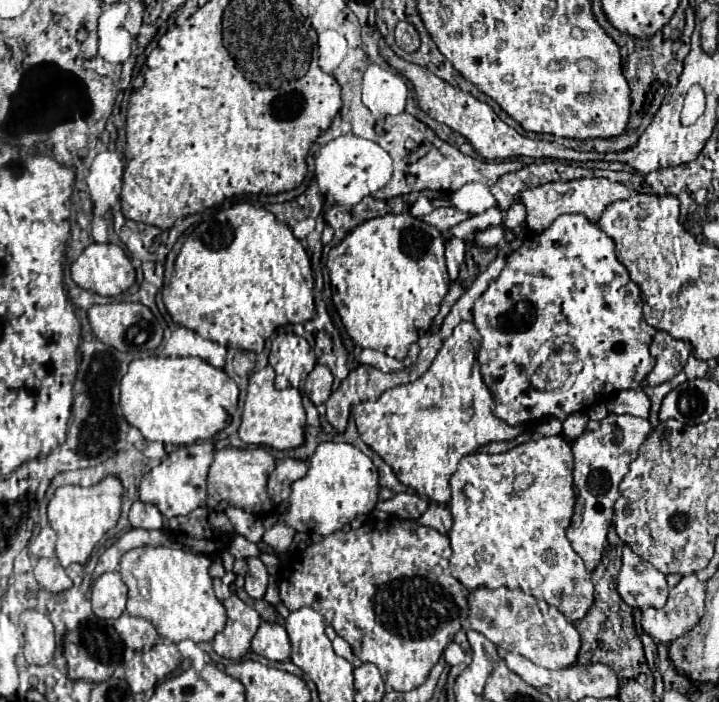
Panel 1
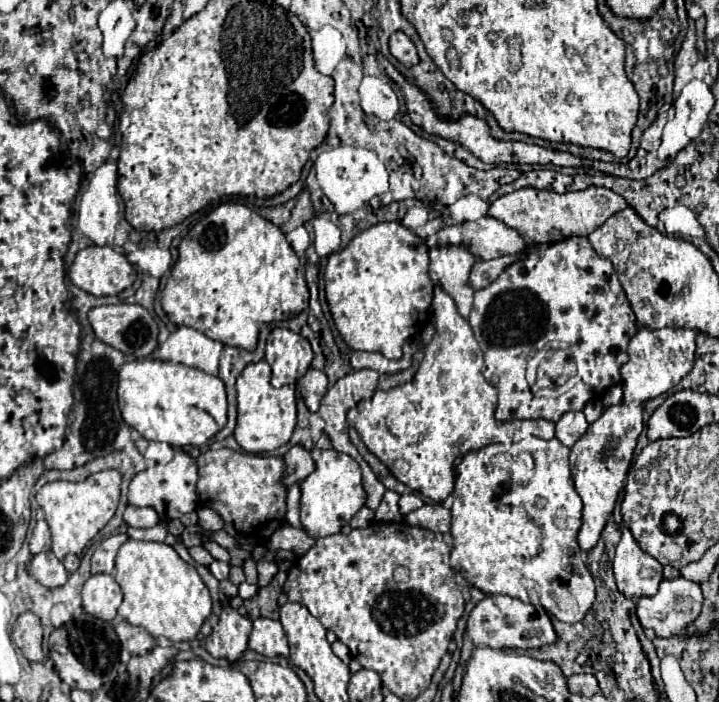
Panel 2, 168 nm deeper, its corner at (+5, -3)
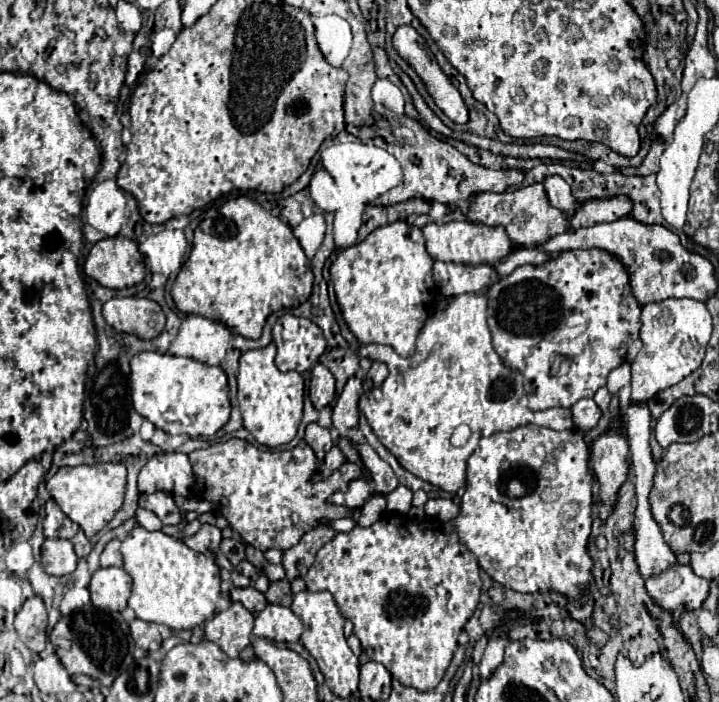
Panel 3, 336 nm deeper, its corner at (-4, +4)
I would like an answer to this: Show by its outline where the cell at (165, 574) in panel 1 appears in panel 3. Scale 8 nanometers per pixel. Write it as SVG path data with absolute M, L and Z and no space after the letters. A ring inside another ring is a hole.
M140 525L134 527L132 533L128 533L128 537L122 541L122 557L124 557L126 573L134 579L128 607L134 609L138 619L162 623L178 631L178 629L194 629L196 625L202 625L214 617L216 603L220 597L220 567L216 565L214 559L198 551L192 551L182 541L172 539L162 531L146 531Z

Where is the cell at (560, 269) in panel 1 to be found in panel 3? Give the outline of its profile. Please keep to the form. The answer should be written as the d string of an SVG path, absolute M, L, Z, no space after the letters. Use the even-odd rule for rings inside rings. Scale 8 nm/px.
M576 249L576 251L564 251L552 259L548 259L546 263L542 265L520 265L516 267L510 275L502 277L500 281L492 283L492 287L486 291L486 299L488 299L488 327L490 327L490 333L492 333L492 345L496 349L496 353L500 355L500 359L504 361L506 367L510 369L516 369L524 375L524 395L528 399L528 409L532 411L544 411L544 409L550 409L550 407L572 407L576 401L584 399L584 397L594 397L594 393L606 385L606 377L610 375L612 369L620 367L624 361L626 361L626 351L628 351L628 345L630 341L638 339L638 331L642 327L640 323L640 303L634 299L632 295L632 289L630 289L630 279L628 279L628 273L624 269L624 265L608 251L602 251L602 249ZM554 355L564 355L568 357L570 361L570 373L568 375L562 375L562 377L554 377L550 375L550 357Z

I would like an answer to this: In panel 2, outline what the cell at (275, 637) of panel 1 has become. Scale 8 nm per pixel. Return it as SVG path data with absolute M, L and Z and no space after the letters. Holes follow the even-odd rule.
M257 618L253 620L253 632L249 636L249 648L263 656L289 656L287 636L279 620Z

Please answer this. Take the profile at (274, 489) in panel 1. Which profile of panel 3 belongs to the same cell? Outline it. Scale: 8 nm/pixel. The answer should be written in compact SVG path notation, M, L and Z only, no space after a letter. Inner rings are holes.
M310 423L310 425L306 427L304 441L306 441L306 445L312 447L312 451L316 453L316 457L318 457L320 461L322 461L324 455L332 449L332 435L330 435L330 429L320 427L318 423Z

